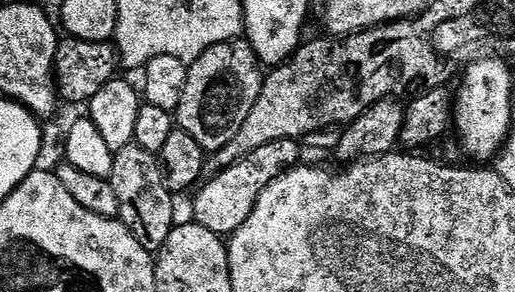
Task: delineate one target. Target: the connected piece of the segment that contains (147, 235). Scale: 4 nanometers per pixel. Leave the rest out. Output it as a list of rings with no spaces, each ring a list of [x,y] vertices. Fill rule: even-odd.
[[[135,144],[115,151],[115,155],[110,181],[118,200],[119,221],[130,228],[134,240],[138,240],[142,248],[159,252],[162,244],[166,244],[166,236],[170,236],[177,218],[176,206],[172,203],[174,195],[166,188],[157,155],[146,152]]]

